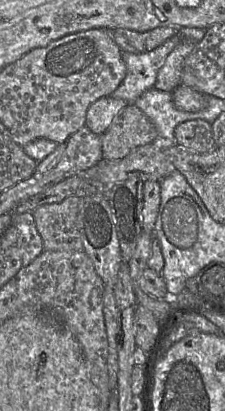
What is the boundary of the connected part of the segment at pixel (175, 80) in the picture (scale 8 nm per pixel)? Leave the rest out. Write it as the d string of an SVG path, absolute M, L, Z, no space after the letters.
M181 40L167 56L164 65L157 74L154 88L172 92L181 83L183 65L195 44Z

